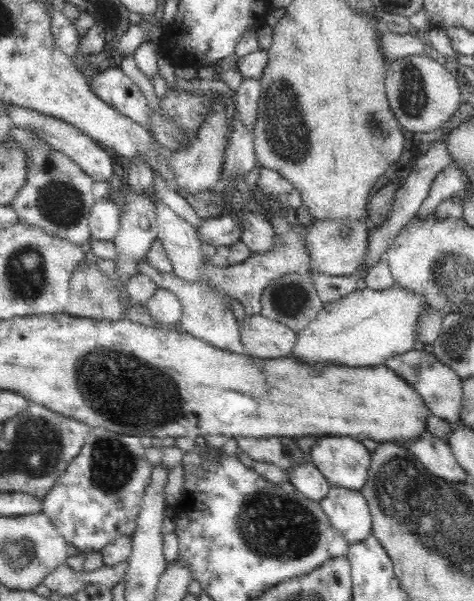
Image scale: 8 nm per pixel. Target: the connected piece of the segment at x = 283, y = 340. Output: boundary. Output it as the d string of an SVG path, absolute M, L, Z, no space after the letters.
M261 315L246 317L239 324L245 354L251 357L286 357L297 343L298 332Z

